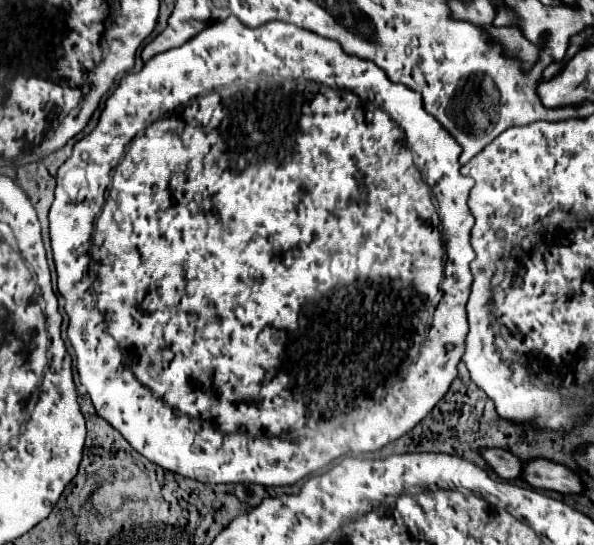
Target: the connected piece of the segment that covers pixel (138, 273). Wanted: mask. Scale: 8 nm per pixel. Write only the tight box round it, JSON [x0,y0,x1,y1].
[49,17,475,487]

